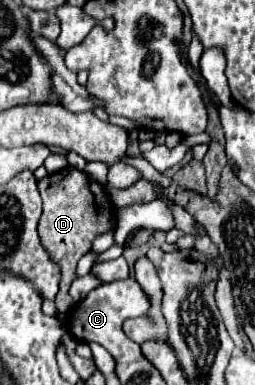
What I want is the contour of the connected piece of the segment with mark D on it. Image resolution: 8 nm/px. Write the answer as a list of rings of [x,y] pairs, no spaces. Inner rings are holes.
[[[66,167],[58,173],[52,173],[38,181],[38,191],[44,201],[44,211],[38,221],[38,235],[40,243],[50,255],[52,263],[60,267],[62,279],[60,279],[60,291],[56,295],[56,309],[58,313],[66,313],[72,309],[72,299],[68,295],[70,283],[76,279],[76,263],[82,255],[86,255],[92,247],[92,241],[110,231],[114,227],[114,205],[106,195],[106,189],[98,185],[92,177],[88,177],[84,171],[78,171],[74,167]]]

